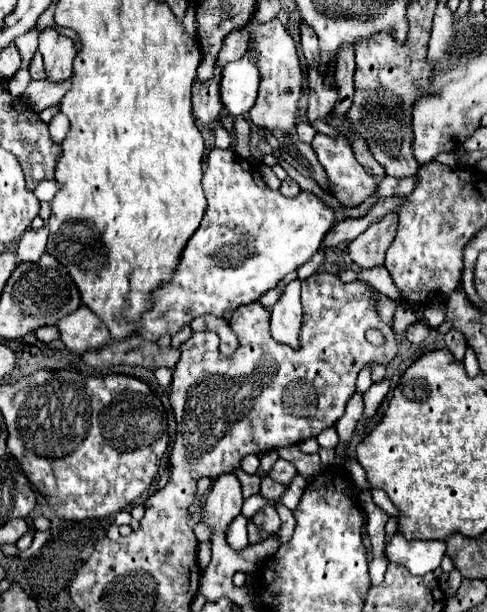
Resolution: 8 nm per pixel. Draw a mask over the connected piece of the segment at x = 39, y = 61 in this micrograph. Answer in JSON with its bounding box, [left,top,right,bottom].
[29,52,45,80]

